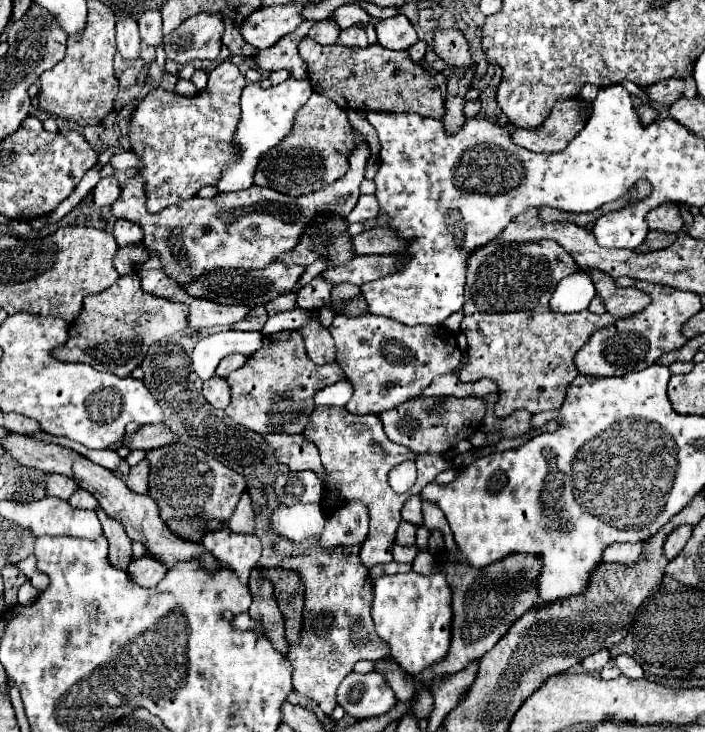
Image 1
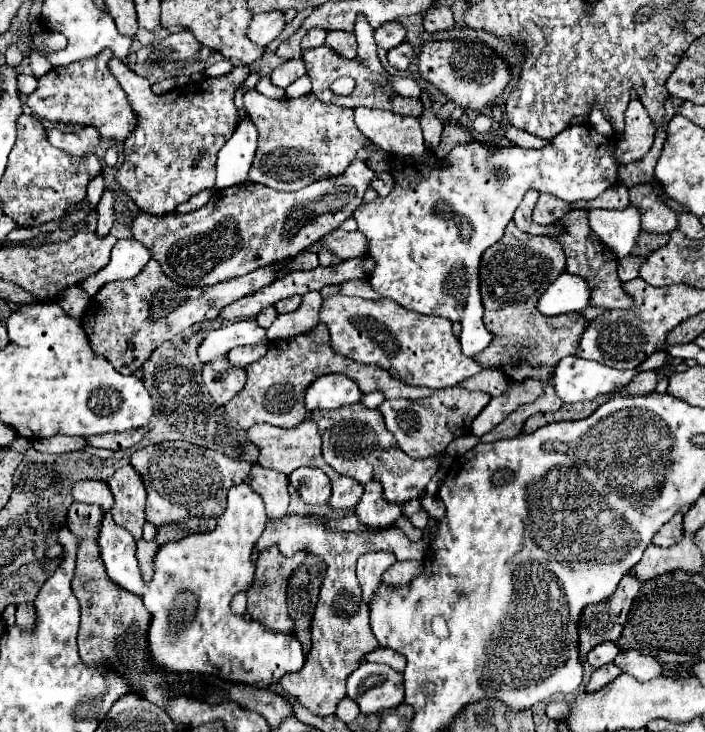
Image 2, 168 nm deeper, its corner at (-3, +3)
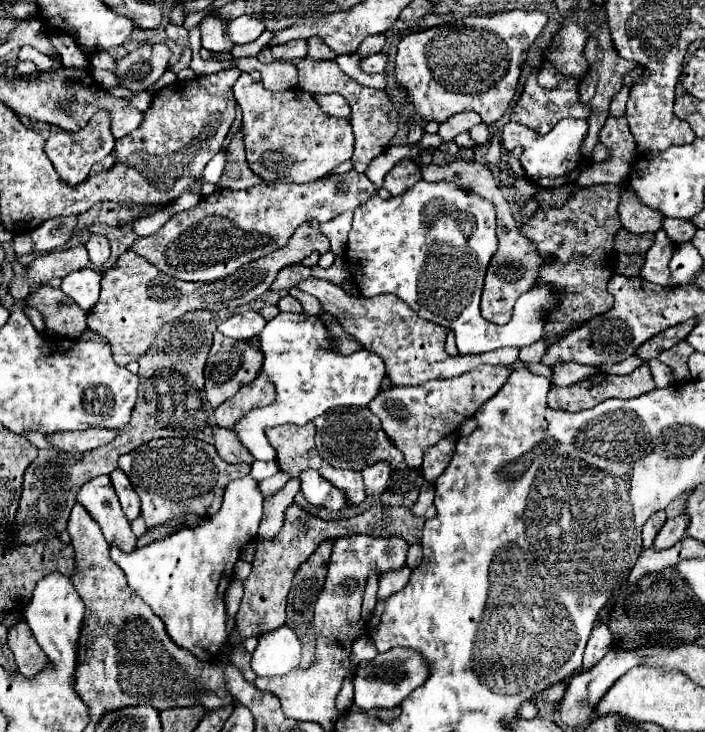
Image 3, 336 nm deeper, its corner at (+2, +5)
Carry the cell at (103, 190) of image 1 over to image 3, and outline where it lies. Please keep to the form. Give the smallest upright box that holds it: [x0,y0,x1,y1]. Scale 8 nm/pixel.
[85,236,109,270]

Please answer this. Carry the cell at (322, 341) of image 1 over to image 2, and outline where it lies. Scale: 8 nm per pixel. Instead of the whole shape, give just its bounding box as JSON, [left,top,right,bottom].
[268,292,322,340]

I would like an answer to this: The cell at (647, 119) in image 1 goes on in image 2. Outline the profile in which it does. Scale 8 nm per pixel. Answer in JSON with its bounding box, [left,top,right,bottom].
[616,100,656,164]

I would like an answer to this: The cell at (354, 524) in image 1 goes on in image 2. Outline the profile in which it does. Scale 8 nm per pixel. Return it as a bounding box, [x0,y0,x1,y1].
[354,482,402,530]

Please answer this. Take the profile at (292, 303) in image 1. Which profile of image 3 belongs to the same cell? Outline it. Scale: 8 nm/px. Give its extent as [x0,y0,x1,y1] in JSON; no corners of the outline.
[277,296,303,312]

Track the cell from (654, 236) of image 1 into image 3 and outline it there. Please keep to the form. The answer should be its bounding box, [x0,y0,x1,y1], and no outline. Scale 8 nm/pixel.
[615,228,653,256]

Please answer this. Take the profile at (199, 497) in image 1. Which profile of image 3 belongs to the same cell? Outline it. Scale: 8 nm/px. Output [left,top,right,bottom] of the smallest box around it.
[119,438,251,528]

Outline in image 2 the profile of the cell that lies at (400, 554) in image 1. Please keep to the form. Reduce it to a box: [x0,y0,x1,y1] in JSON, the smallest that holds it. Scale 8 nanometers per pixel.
[256,514,426,716]

